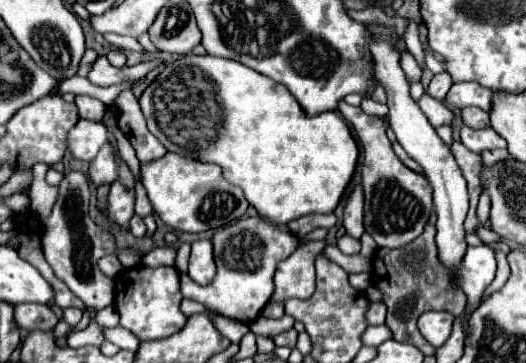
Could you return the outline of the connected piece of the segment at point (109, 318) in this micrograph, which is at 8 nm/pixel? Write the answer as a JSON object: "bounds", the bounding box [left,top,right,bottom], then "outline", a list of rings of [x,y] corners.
{"bounds":[94,305,120,327],"outline":[[[110,305],[110,307],[104,307],[102,311],[98,311],[96,317],[94,317],[94,321],[96,321],[98,325],[104,325],[104,327],[116,327],[118,321],[120,321],[120,317],[118,317],[116,309]]]}

